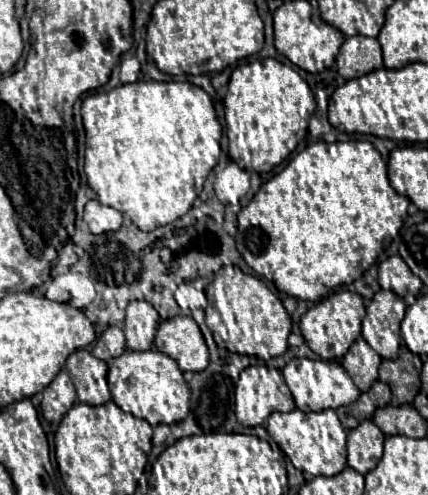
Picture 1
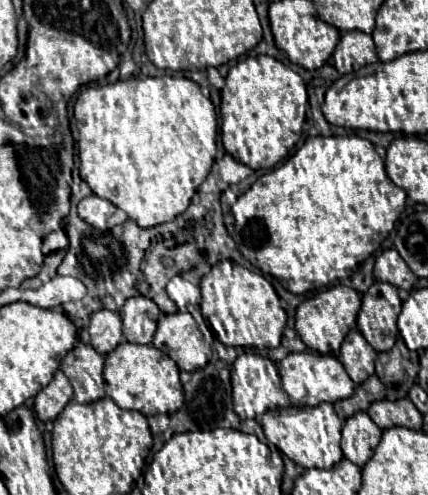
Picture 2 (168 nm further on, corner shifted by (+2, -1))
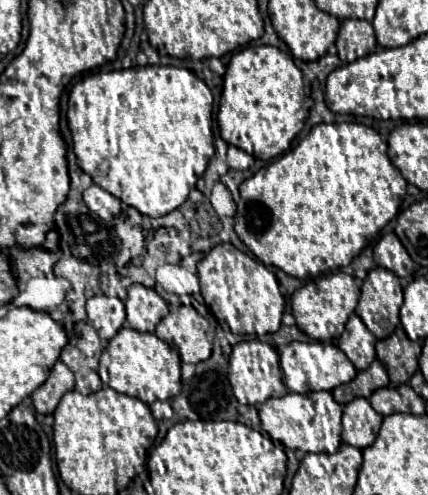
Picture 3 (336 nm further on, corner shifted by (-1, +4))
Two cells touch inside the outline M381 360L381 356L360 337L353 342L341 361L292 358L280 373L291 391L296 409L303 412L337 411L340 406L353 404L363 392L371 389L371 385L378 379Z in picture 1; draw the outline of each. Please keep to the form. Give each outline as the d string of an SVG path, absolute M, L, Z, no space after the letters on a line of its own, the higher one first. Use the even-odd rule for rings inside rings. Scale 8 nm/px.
M360 337L353 342L340 363L351 376L355 386L363 393L370 390L371 385L378 379L381 360L381 356Z
M292 358L280 373L291 391L296 409L303 412L320 412L328 409L337 411L340 406L353 404L362 394L340 361Z

